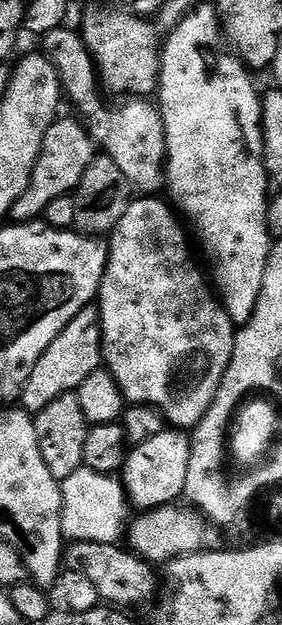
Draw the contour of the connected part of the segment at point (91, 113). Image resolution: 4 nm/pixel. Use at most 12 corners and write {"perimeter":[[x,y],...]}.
{"perimeter":[[71,26],[41,38],[64,97],[136,193],[162,193],[165,122],[147,98],[103,101]]}

